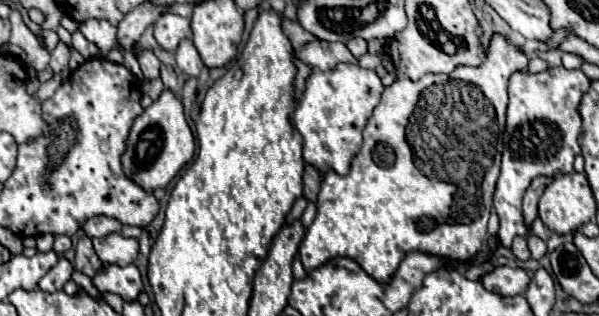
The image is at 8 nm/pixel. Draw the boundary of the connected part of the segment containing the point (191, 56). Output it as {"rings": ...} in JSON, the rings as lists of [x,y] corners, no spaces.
{"rings":[[[182,40],[178,50],[174,52],[176,54],[176,64],[182,72],[186,72],[188,76],[198,76],[200,70],[204,68],[202,60],[200,60],[200,54],[198,50],[194,48],[192,40]]]}

